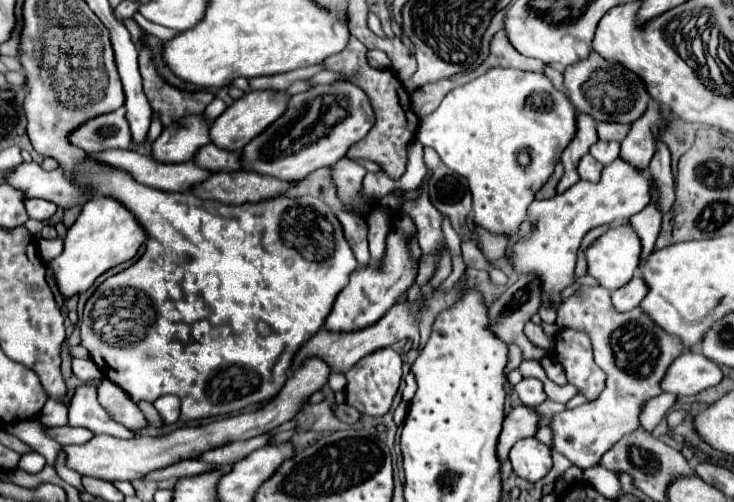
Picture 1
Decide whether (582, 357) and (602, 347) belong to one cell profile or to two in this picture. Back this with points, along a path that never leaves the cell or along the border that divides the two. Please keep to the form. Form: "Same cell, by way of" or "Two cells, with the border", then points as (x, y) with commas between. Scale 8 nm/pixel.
Two cells, with the border (559, 330), (575, 328), (586, 331), (592, 341), (595, 363), (605, 372), (606, 384), (603, 392), (595, 401), (588, 403)

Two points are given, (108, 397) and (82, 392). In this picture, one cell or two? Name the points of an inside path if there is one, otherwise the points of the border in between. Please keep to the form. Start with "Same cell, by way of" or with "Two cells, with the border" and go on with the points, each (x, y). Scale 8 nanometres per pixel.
Two cells, with the border (97, 383), (98, 401), (101, 407), (111, 416), (113, 421), (124, 425), (135, 433)

